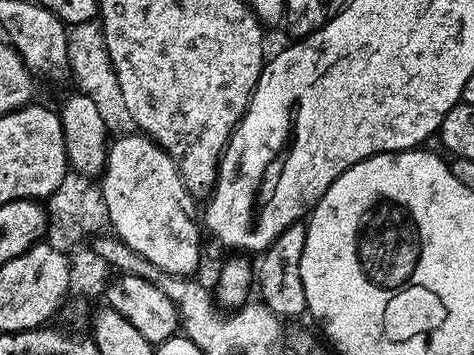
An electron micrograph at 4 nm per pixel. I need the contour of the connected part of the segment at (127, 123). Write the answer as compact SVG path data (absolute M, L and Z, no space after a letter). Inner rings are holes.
M100 20L74 23L68 29L68 63L70 72L76 77L80 92L91 97L91 101L98 106L99 115L108 128L110 134L132 134L136 127L133 118L124 104L122 89L119 79L115 76L113 62L107 53L105 36L101 31Z

